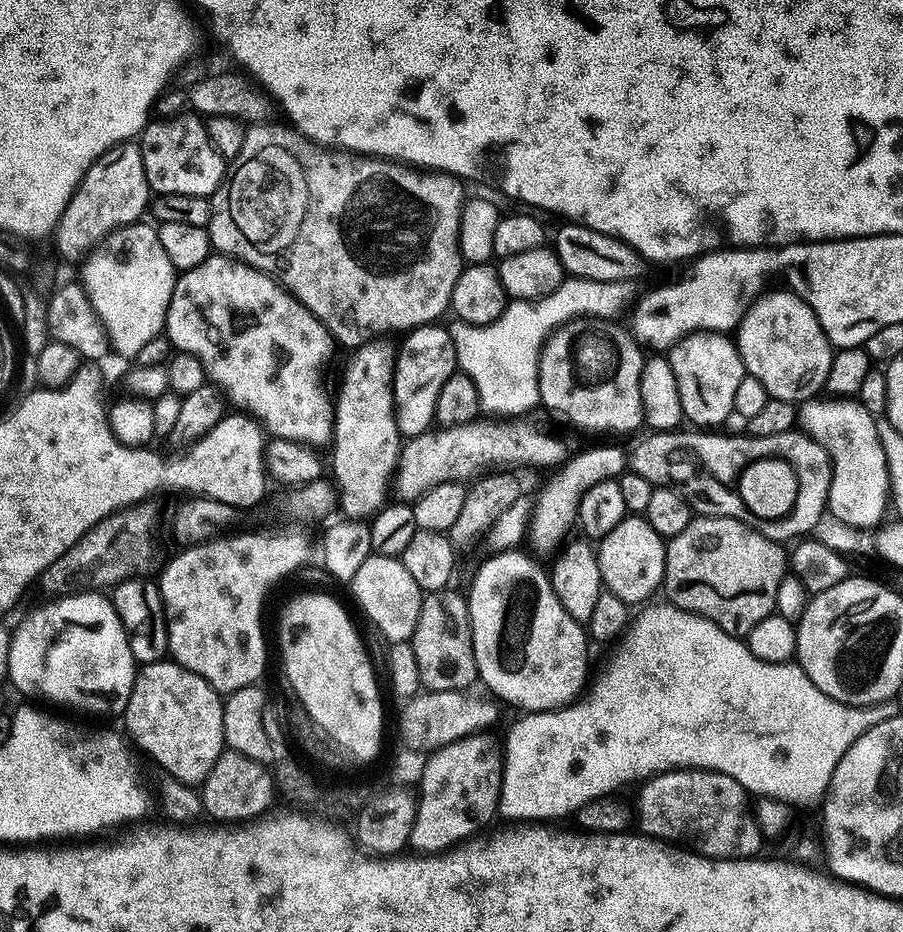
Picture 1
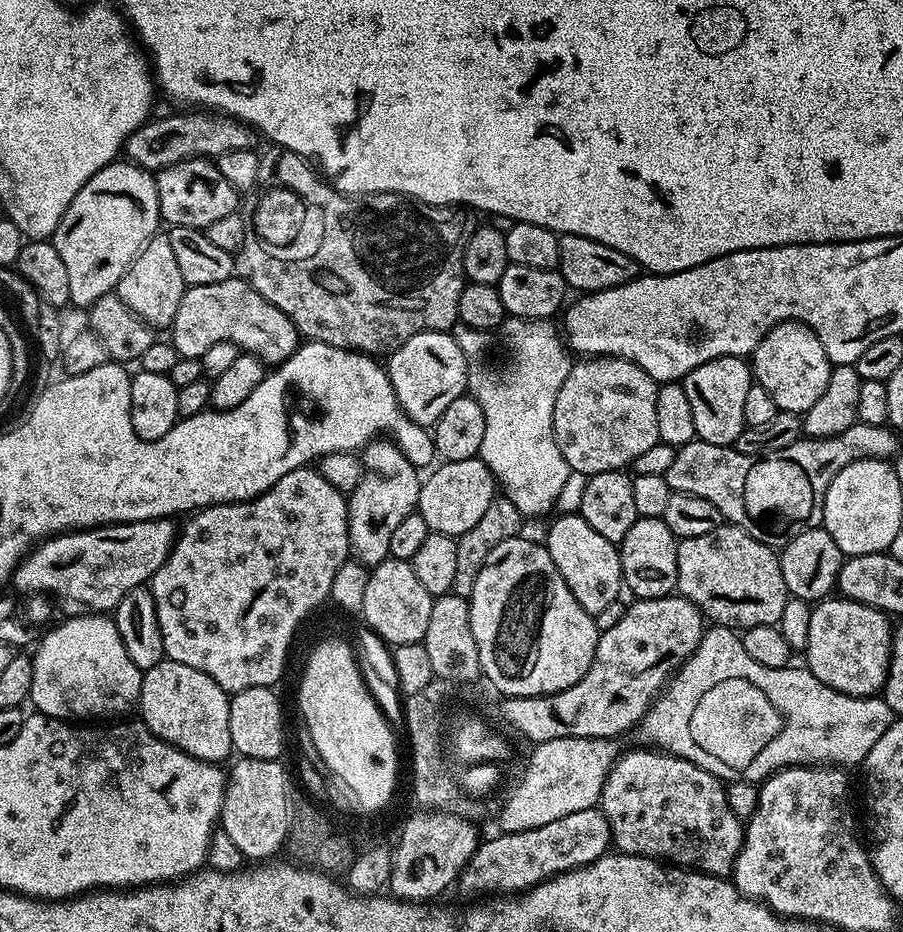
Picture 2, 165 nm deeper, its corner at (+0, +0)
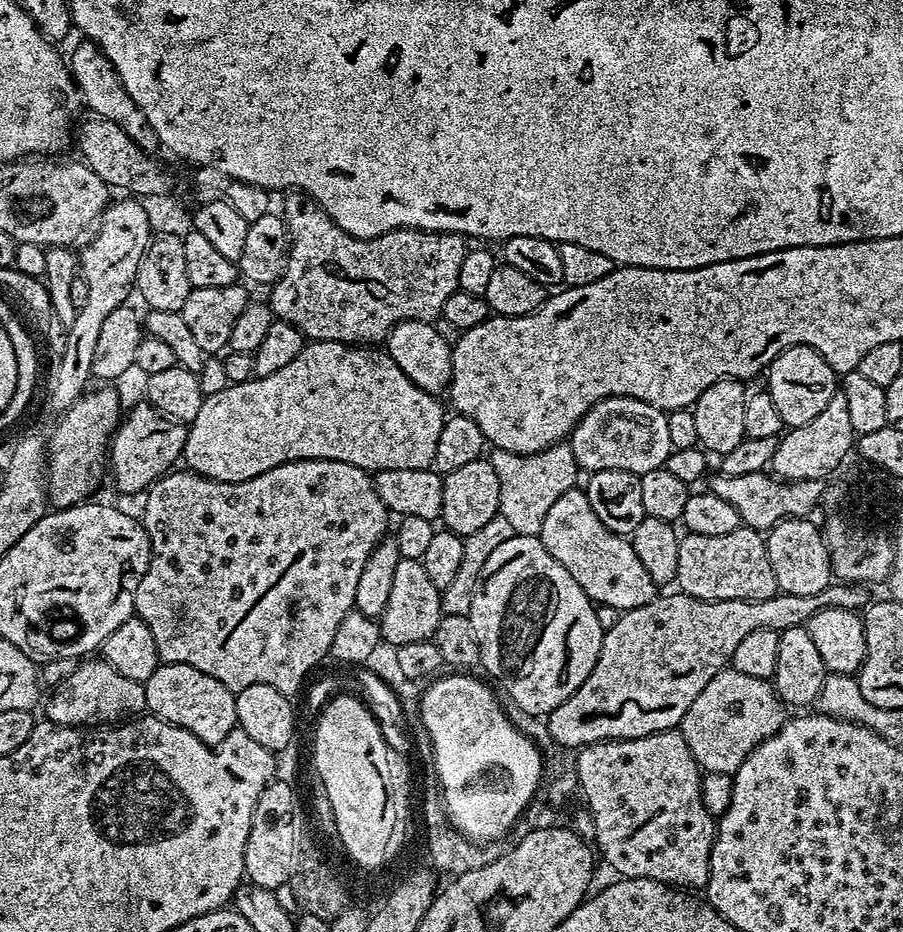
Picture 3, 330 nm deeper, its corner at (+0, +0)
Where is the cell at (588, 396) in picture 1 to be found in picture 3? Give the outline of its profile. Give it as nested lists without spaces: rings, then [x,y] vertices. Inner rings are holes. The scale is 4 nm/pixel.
[[[608,396],[599,400],[586,410],[570,433],[570,447],[577,469],[585,468],[588,474],[598,470],[626,470],[642,477],[650,470],[665,467],[668,456],[674,450],[667,421],[667,415],[661,409],[633,396]]]

